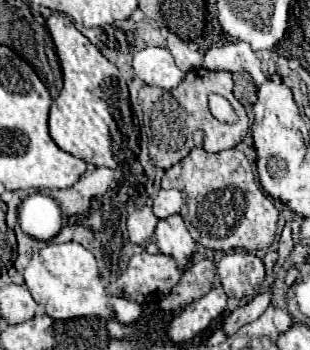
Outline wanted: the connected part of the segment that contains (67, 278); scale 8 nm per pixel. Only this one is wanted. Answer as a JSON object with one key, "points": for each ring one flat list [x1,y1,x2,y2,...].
{"points":[[79,243,47,245,33,255,29,267,25,269,25,285,29,287,33,299,45,307,45,313,53,319,75,319,75,317,103,317,117,319,121,325,131,325,143,319,145,305,127,301,125,297,109,295,95,257]]}

